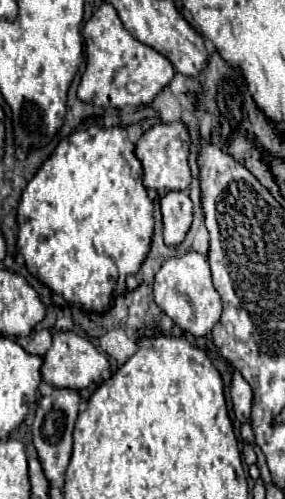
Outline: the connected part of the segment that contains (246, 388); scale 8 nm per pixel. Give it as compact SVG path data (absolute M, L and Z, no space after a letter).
M234 373L232 375L232 383L230 383L230 397L234 403L234 415L240 423L250 423L250 409L252 409L252 387L248 385L248 381L240 375Z

